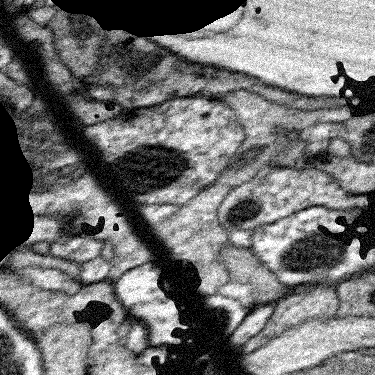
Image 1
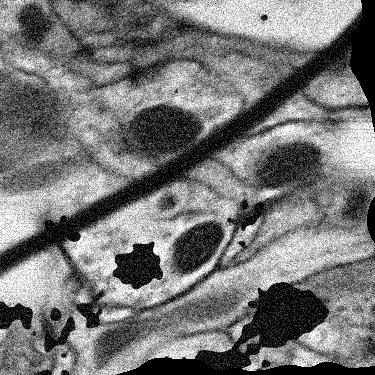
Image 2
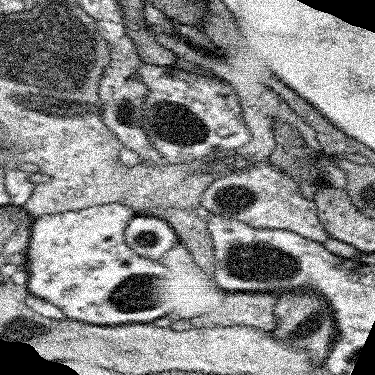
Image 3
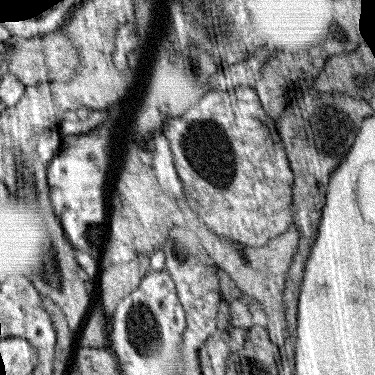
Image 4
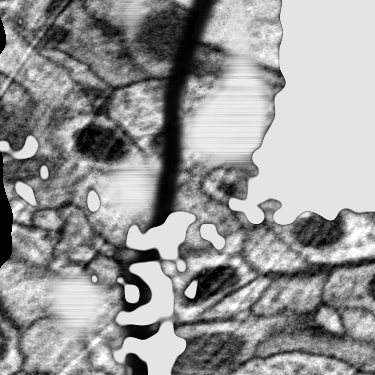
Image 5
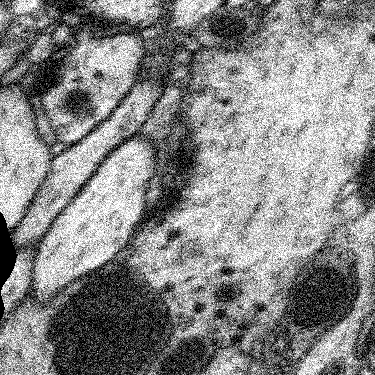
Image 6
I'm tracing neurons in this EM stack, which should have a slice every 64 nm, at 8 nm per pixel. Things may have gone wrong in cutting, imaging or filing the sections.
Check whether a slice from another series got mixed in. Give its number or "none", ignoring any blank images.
6

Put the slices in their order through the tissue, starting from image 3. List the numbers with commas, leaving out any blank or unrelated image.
3, 2, 1, 4, 5

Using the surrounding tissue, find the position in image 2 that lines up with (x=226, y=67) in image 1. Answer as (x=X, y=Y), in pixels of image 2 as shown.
(x=213, y=32)

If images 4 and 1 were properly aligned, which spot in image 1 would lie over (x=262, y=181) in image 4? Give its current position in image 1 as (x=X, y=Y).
(x=176, y=128)

